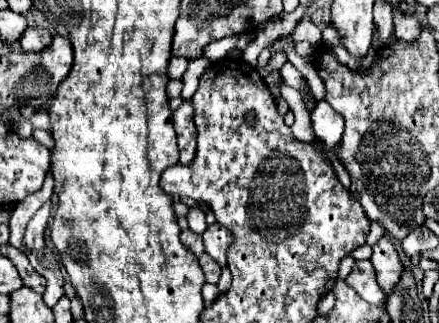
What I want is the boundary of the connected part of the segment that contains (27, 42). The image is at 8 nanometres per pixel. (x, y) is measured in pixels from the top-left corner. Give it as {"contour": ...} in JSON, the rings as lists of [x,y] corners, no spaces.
{"contour":[[[27,27],[19,43],[27,53],[39,53],[41,49],[49,47],[51,33],[45,33],[41,27]]]}

